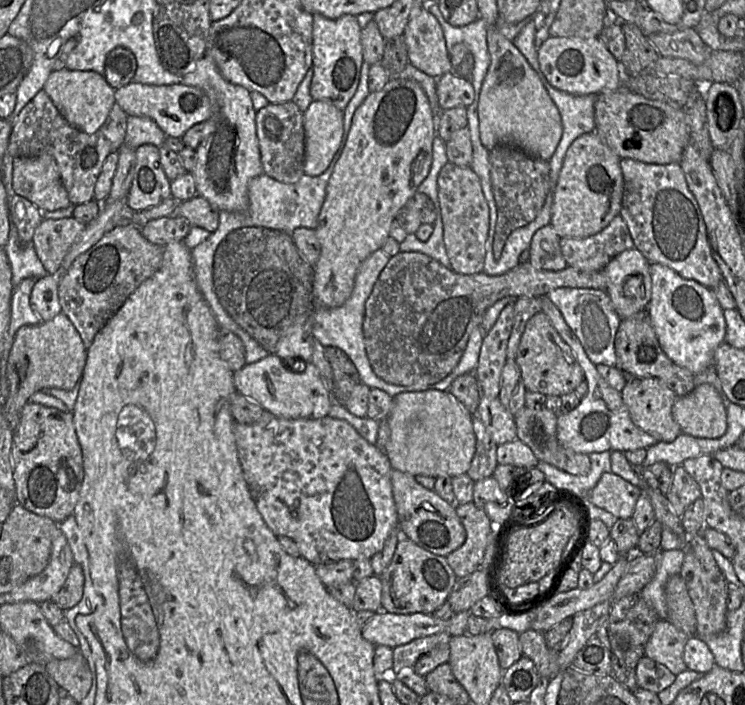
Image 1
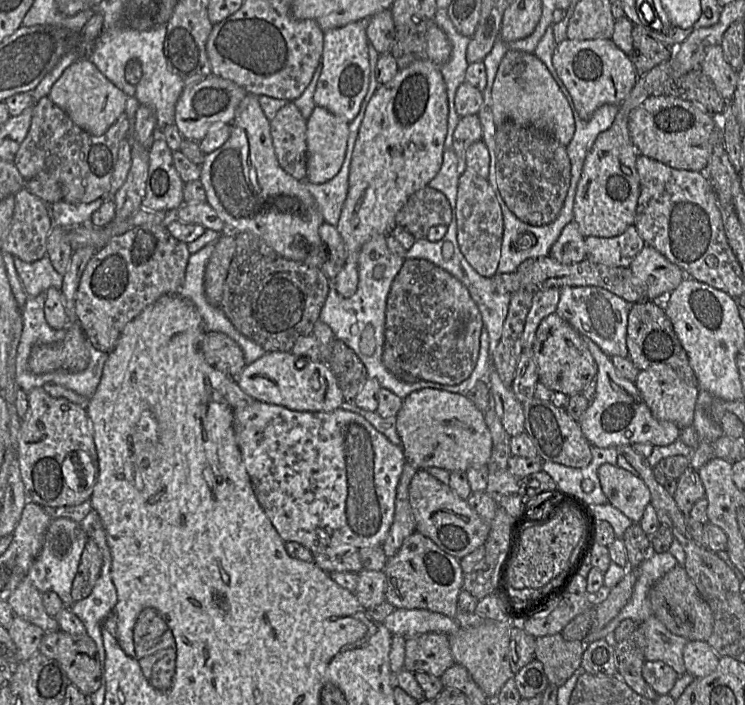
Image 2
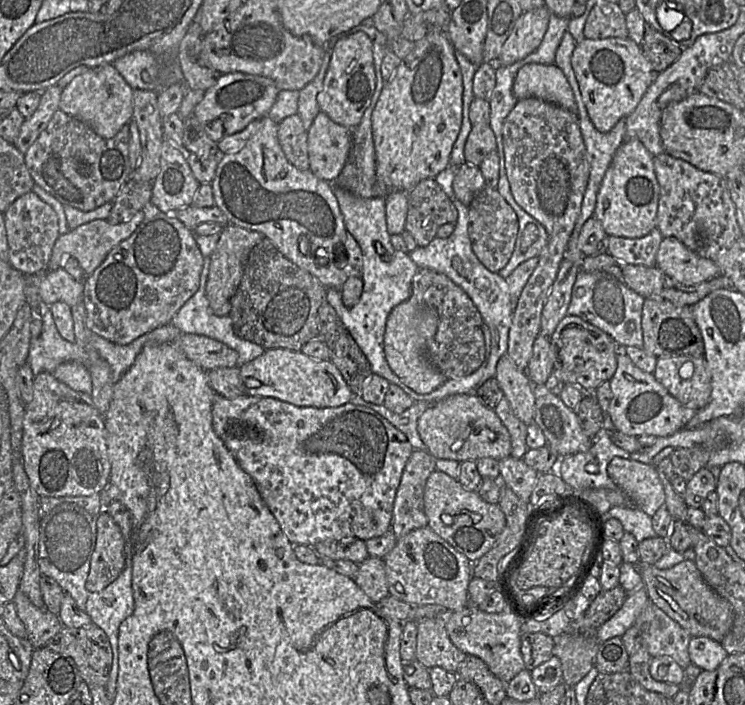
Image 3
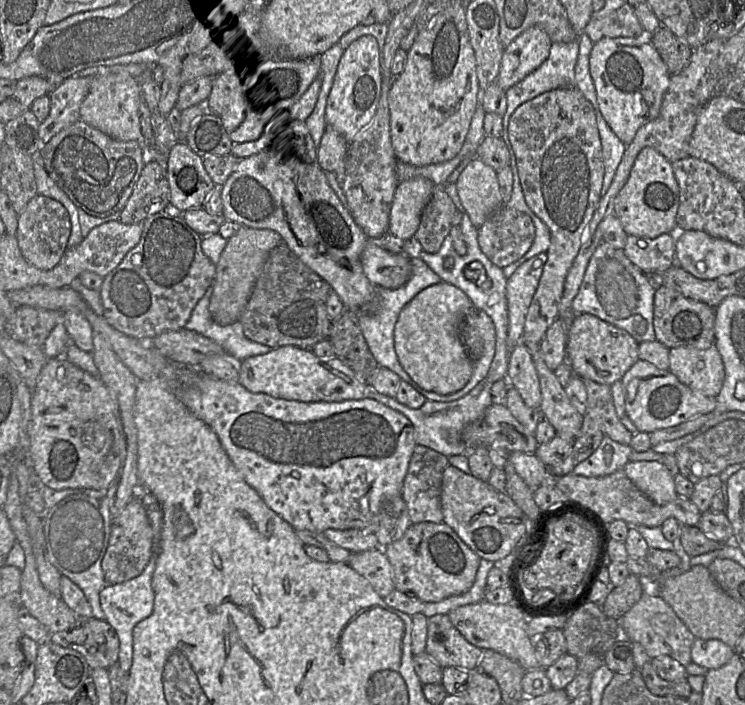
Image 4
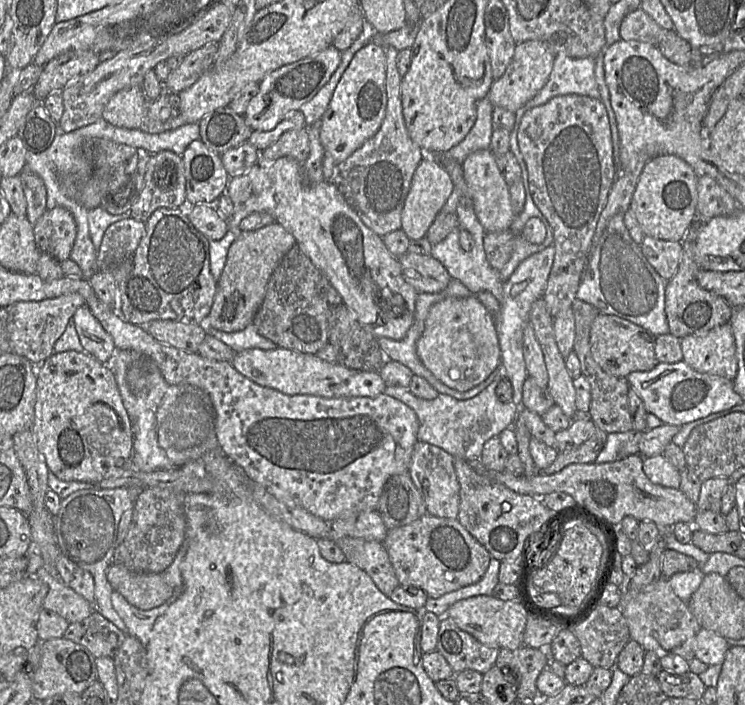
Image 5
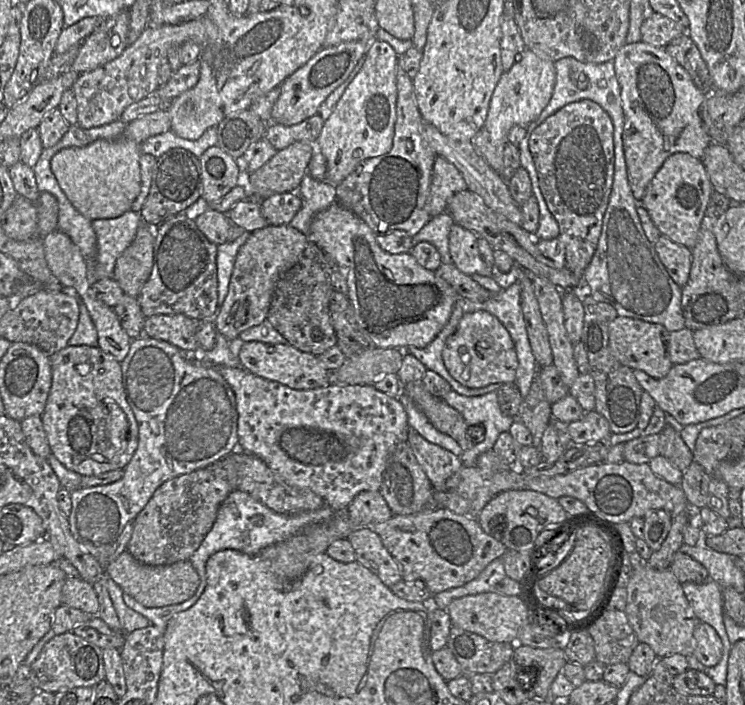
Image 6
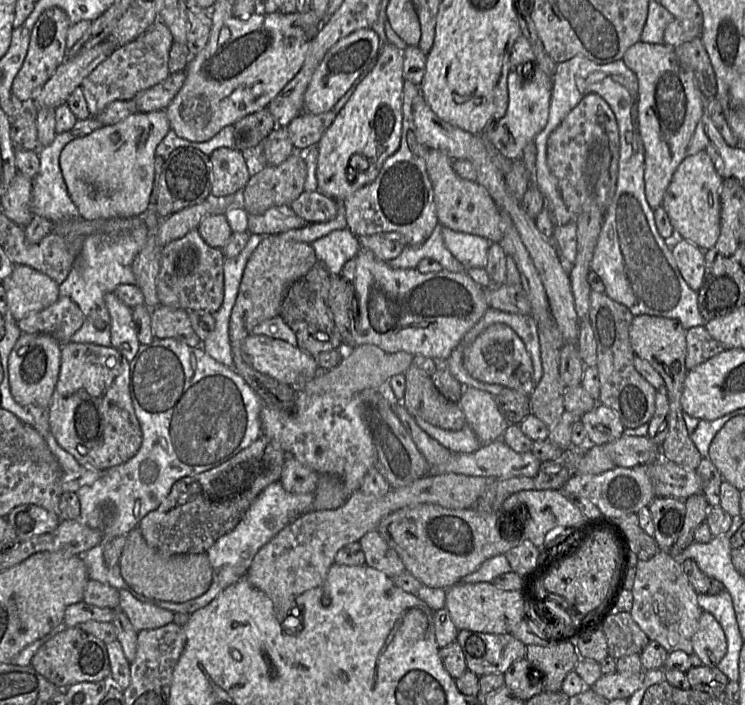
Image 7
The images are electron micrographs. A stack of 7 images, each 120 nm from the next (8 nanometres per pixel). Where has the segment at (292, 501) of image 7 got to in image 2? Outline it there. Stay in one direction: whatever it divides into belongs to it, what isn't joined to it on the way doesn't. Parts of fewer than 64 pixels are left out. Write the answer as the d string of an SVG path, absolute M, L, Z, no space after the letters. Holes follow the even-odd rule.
M103 560L100 575L95 582L91 593L84 599L73 603L69 606L70 610L83 622L86 633L94 640L97 645L99 661L102 668L102 682L103 682L103 664L105 660L105 650L101 636L101 624L105 618L110 614L117 603L117 591L111 579L111 560Z

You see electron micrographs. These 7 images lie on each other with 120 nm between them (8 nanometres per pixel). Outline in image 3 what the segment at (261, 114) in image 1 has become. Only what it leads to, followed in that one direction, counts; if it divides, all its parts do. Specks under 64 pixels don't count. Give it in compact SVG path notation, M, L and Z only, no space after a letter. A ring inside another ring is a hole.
M298 113L277 124L277 137L287 160L299 170L308 170L308 132Z

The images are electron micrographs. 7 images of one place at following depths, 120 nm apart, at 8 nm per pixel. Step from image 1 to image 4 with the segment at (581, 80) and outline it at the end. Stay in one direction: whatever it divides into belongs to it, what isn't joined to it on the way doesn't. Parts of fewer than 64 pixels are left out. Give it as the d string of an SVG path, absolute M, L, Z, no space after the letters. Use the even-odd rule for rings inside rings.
M650 35L640 38L607 38L594 43L589 71L595 85L602 117L618 138L628 145L637 131L659 115L671 73L650 43Z

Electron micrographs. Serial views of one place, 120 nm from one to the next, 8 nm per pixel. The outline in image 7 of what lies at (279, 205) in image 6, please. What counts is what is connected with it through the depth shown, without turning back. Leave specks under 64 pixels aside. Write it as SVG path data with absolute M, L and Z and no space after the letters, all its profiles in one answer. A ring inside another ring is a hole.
M303 191L291 204L290 208L307 223L328 222L338 212L336 200L320 191Z

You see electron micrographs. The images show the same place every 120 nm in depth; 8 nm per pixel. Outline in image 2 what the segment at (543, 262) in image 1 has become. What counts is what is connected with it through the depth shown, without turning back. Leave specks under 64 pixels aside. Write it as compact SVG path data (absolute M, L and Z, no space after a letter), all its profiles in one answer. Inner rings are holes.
M572 221L563 228L548 256L563 264L574 264L586 259L585 237L576 222Z

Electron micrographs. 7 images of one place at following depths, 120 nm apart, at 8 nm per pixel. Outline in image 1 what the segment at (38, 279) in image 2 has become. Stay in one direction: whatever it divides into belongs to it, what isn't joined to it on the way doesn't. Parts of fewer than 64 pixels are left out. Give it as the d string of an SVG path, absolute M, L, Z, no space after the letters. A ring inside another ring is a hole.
M12 221L4 250L11 268L14 287L26 278L34 277L39 279L48 275L31 242L27 245L22 244Z

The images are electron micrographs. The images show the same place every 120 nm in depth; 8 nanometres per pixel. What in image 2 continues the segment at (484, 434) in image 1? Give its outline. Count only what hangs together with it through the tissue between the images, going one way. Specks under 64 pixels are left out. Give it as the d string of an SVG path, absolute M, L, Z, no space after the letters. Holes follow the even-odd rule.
M489 407L484 413L485 423L492 438L491 456L486 464L489 473L507 469L510 451L511 436L505 431L500 419L493 407Z

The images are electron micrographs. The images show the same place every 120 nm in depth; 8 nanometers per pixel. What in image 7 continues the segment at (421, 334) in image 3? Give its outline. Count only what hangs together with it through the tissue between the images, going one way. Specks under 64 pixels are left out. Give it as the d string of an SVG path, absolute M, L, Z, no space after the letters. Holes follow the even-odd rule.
M494 323L488 326L469 345L463 355L463 365L474 379L499 384L530 395L536 385L533 382L533 363L522 339L507 325Z

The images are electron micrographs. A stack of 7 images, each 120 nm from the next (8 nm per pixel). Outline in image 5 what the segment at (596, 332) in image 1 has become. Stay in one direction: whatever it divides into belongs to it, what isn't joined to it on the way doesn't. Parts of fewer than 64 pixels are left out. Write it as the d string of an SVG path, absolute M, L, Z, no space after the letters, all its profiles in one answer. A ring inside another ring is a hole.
M619 213L609 220L600 239L592 246L576 299L593 305L600 314L618 316L658 337L669 333L665 314L666 284L667 280L648 263L641 246L630 236L624 214Z

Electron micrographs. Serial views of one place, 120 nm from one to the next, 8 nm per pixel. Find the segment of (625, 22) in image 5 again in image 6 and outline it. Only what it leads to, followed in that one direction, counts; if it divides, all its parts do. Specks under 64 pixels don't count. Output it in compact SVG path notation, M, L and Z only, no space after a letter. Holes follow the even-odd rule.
M655 12L642 23L640 32L642 42L665 48L674 38L687 33L687 27Z

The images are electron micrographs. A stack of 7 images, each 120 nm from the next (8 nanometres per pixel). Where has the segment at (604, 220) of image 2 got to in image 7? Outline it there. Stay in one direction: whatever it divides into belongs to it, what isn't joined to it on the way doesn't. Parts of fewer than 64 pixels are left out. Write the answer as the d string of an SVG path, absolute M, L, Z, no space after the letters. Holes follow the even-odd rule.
M705 150L686 157L674 172L665 191L661 207L679 237L706 251L712 248L720 234L720 187L723 178L715 170Z

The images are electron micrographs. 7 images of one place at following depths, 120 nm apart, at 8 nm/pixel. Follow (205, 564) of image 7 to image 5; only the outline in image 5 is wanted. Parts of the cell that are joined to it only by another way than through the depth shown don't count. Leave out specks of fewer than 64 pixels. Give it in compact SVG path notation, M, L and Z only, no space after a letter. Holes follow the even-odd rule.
M185 542L164 572L139 573L112 562L107 569L107 578L113 590L121 593L130 604L143 610L152 609L170 599L177 589L182 593L180 564L184 556Z

